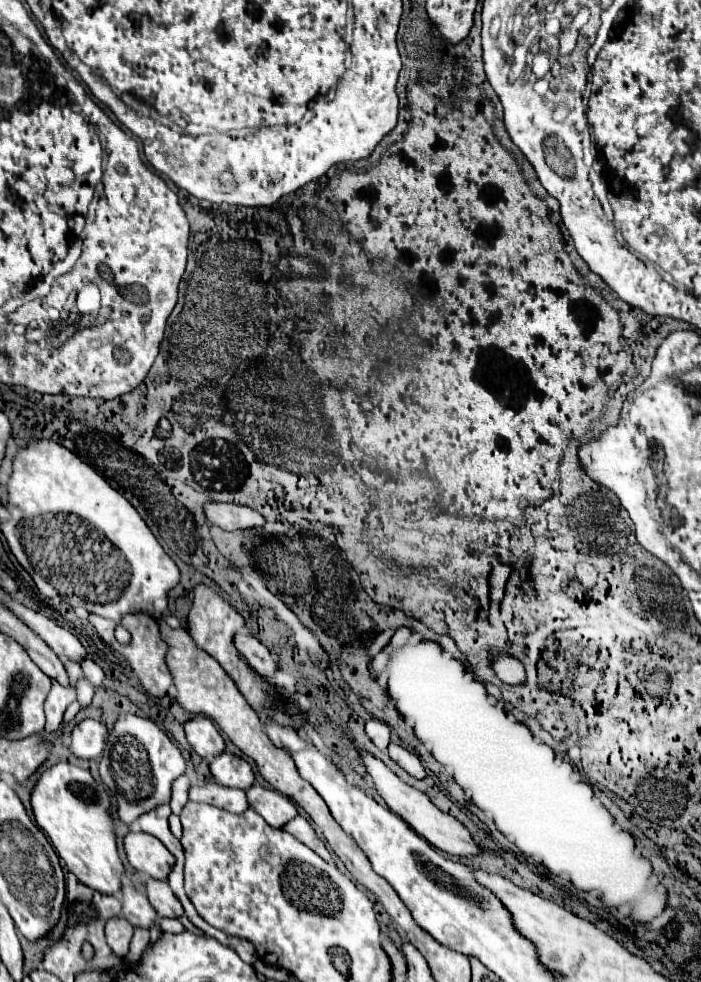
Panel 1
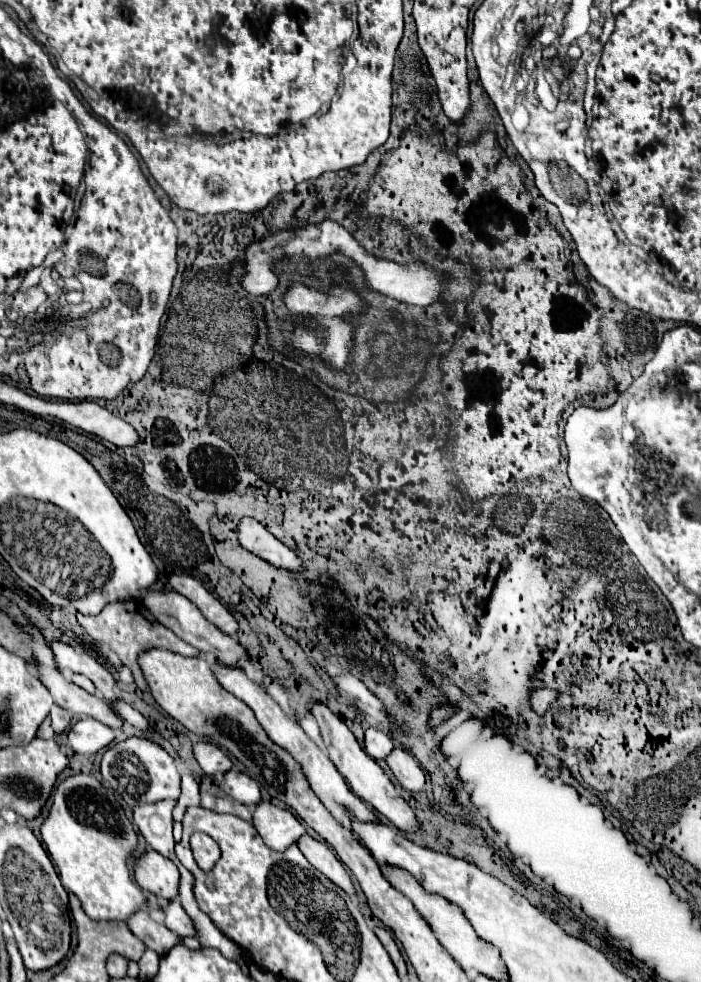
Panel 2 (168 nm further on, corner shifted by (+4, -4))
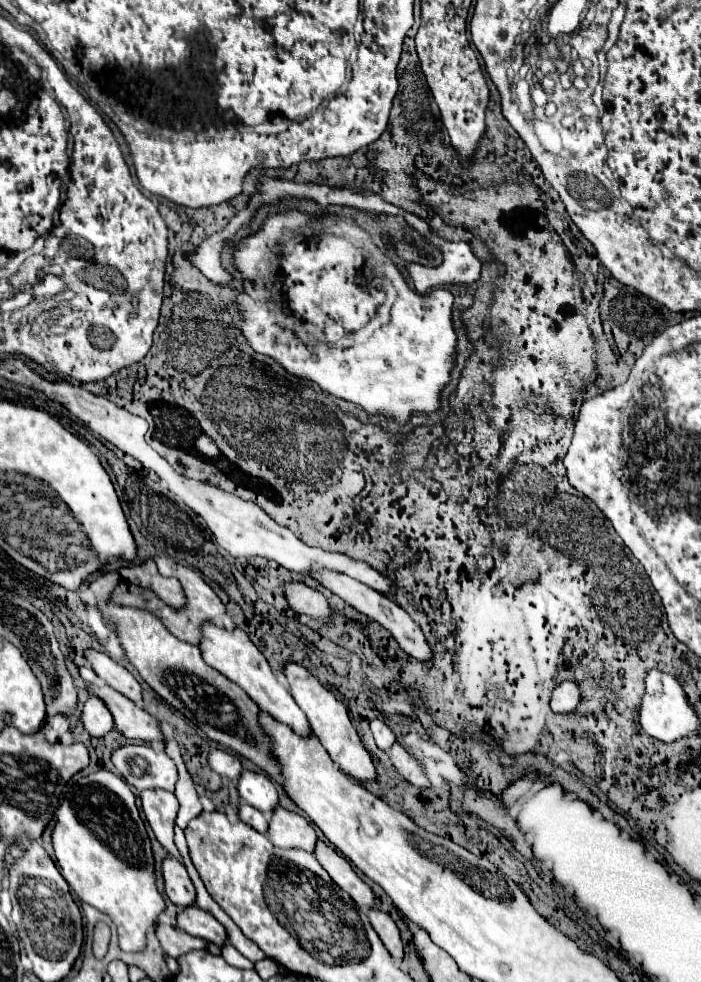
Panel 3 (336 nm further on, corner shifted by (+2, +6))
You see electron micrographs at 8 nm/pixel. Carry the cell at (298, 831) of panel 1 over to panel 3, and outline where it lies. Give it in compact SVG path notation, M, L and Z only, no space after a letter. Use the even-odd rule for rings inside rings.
M318 841L316 849L314 849L314 855L316 855L318 863L328 871L332 881L344 893L348 893L358 907L374 907L376 905L374 891L356 875L352 865L340 853L336 853L332 847Z

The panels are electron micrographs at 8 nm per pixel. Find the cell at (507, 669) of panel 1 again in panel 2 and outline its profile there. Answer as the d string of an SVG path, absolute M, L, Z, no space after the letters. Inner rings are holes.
M534 689L534 691L530 691L530 705L538 715L544 715L550 709L550 705L554 703L554 699L556 699L556 693L550 691L550 689Z

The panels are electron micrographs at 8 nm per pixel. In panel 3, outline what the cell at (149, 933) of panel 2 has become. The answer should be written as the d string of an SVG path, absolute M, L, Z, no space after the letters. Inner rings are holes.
M158 923L158 927L156 927L156 935L158 935L164 951L174 959L182 957L184 953L196 951L196 949L202 949L202 951L208 949L208 943L200 941L198 937L192 937L188 933L180 933L174 927L168 927L168 925L162 925L162 923Z

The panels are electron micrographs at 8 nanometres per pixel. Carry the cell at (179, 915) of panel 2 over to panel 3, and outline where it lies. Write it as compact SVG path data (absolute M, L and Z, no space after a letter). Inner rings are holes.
M184 907L178 911L178 925L192 937L200 937L218 947L226 941L226 929L214 919L212 913L202 911L200 907Z

